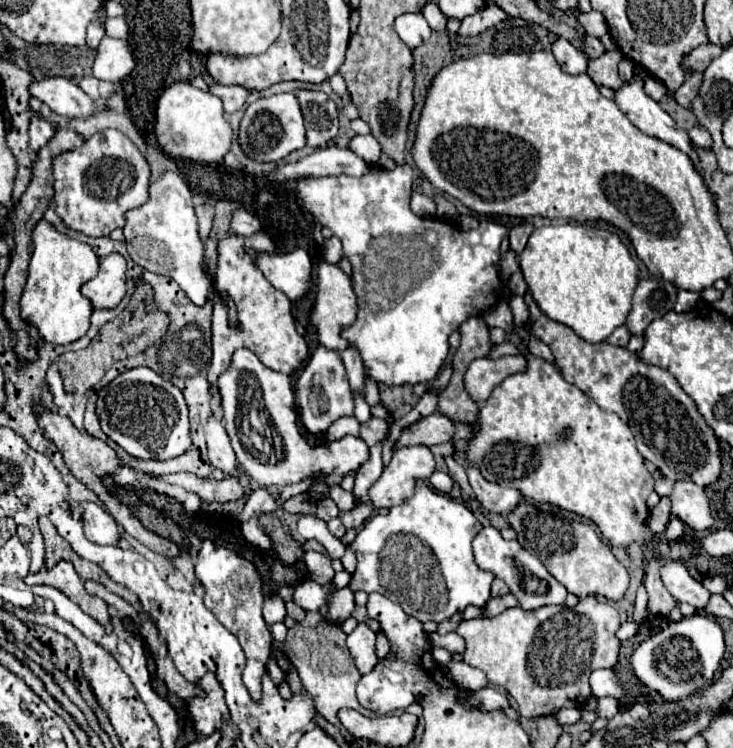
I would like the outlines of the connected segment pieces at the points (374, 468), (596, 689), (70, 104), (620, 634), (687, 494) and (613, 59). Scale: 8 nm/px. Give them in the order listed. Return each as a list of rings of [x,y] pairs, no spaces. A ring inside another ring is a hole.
[[[381,443],[373,445],[369,449],[369,461],[365,461],[365,465],[361,465],[361,469],[355,471],[355,489],[353,493],[357,495],[357,499],[367,501],[367,489],[381,477],[383,473],[383,461],[381,461]]]
[[[595,669],[591,671],[589,675],[589,685],[591,685],[591,691],[595,697],[615,697],[619,699],[621,697],[621,687],[617,683],[617,677],[613,673],[613,669]]]
[[[43,77],[29,83],[31,97],[43,101],[53,113],[63,117],[91,117],[97,105],[85,95],[79,85],[65,77]]]
[[[627,621],[621,624],[616,633],[616,636],[621,642],[623,642],[628,638],[632,638],[637,633],[638,628],[639,624],[633,621]]]
[[[677,481],[671,493],[673,509],[671,513],[679,517],[689,529],[705,531],[713,525],[713,517],[709,511],[709,499],[703,487],[693,481]]]
[[[609,51],[609,53],[603,53],[601,57],[589,61],[587,75],[593,79],[595,85],[603,85],[603,87],[617,91],[617,89],[621,89],[621,85],[627,85],[627,81],[623,81],[619,77],[617,65],[619,65],[619,51]]]

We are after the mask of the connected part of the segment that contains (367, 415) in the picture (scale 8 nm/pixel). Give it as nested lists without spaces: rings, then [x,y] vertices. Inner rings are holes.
[[[355,395],[355,419],[359,423],[365,423],[371,419],[371,407],[367,405],[367,401],[359,395]]]

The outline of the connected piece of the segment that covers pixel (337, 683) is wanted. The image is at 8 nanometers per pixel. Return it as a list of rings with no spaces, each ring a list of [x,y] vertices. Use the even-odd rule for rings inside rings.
[[[309,613],[309,627],[305,627],[305,619],[301,623],[295,623],[295,627],[289,629],[283,645],[283,651],[291,665],[299,671],[301,683],[305,691],[311,695],[317,713],[323,715],[329,723],[339,723],[337,711],[341,707],[365,711],[365,717],[373,717],[373,713],[363,709],[355,697],[355,687],[361,679],[361,673],[353,663],[353,657],[345,645],[345,637],[347,635],[337,623],[321,619],[319,613]]]

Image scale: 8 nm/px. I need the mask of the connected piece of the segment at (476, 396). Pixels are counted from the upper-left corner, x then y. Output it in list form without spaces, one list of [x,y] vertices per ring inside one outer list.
[[[507,355],[497,361],[475,359],[475,361],[471,361],[471,365],[463,377],[465,389],[473,397],[473,401],[481,405],[491,395],[495,385],[499,385],[505,377],[523,371],[525,365],[527,365],[527,361],[523,355],[515,355],[515,357]]]

